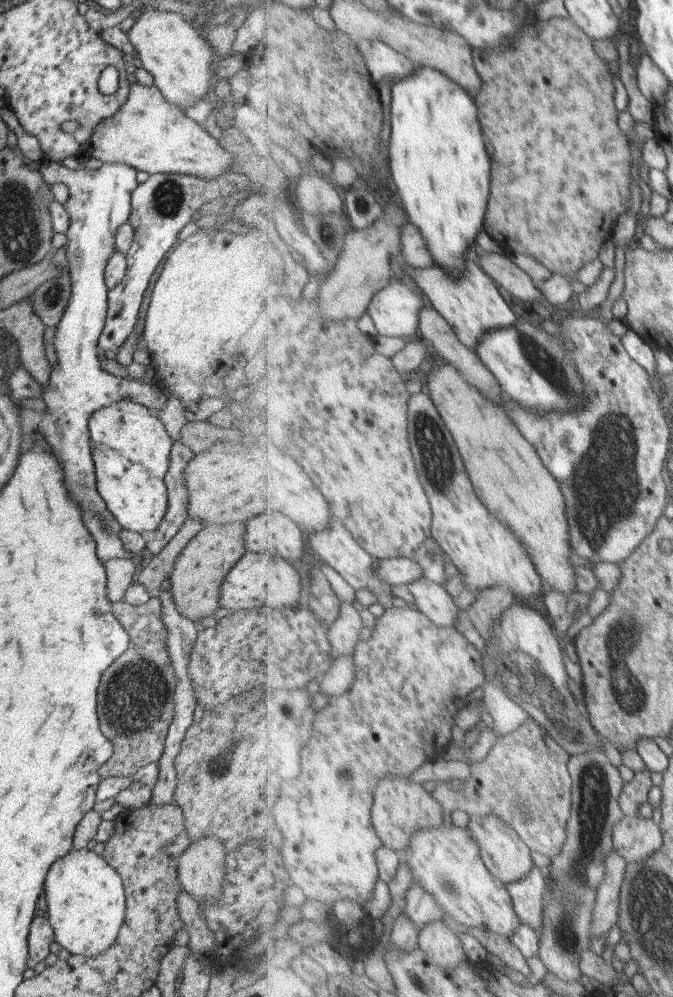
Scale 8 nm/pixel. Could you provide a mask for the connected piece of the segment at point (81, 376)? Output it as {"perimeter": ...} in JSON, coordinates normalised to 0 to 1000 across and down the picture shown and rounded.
{"perimeter":[[[79,161],[61,163],[56,170],[62,180],[74,186],[89,183],[101,189],[94,208],[103,222],[97,236],[100,272],[105,286],[100,307],[80,329],[76,342],[88,369],[76,373],[73,387],[64,391],[70,415],[58,421],[58,433],[64,433],[70,441],[79,441],[79,457],[85,457],[97,471],[103,497],[117,504],[123,512],[123,524],[144,546],[144,558],[156,563],[169,560],[192,561],[195,558],[175,539],[178,526],[141,493],[138,463],[129,447],[129,419],[132,415],[138,416],[141,412],[172,404],[177,400],[196,401],[226,413],[239,411],[248,405],[248,399],[233,388],[169,378],[150,371],[144,362],[146,339],[155,328],[160,292],[153,285],[155,267],[169,253],[174,230],[190,223],[193,195],[204,185],[202,171],[183,163],[152,163],[141,171],[107,171]]]}

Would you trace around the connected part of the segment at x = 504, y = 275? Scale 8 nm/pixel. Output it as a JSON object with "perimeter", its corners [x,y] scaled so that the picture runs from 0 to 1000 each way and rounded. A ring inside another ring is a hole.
{"perimeter":[[[715,253],[712,262],[721,273],[731,277],[741,287],[780,303],[801,303],[805,309],[811,301],[801,286],[785,273],[765,265],[761,258],[753,259],[747,254]]]}

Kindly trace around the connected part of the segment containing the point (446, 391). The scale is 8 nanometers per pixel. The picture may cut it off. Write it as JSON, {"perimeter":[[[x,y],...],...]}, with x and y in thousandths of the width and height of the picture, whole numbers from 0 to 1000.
{"perimeter":[[[661,361],[648,362],[634,376],[637,396],[652,409],[658,421],[670,429],[682,451],[686,454],[698,478],[704,482],[704,488],[710,496],[724,502],[724,508],[738,514],[744,520],[753,520],[768,534],[777,538],[779,547],[783,546],[785,555],[793,562],[792,566],[807,578],[811,586],[822,586],[819,590],[838,595],[860,594],[869,591],[859,587],[859,582],[851,576],[845,557],[850,554],[847,547],[847,524],[841,497],[829,481],[819,475],[817,470],[807,463],[799,449],[795,449],[783,437],[774,431],[770,423],[756,413],[736,407],[710,389],[695,384],[689,375],[670,364]]]}

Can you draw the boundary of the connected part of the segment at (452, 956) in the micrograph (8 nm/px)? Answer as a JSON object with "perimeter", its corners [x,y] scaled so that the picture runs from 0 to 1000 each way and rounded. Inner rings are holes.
{"perimeter":[[[655,922],[651,925],[637,926],[627,933],[623,943],[623,952],[669,974],[681,969],[679,965],[688,959],[688,943],[682,944],[681,940],[672,940],[672,933],[673,931]]]}

